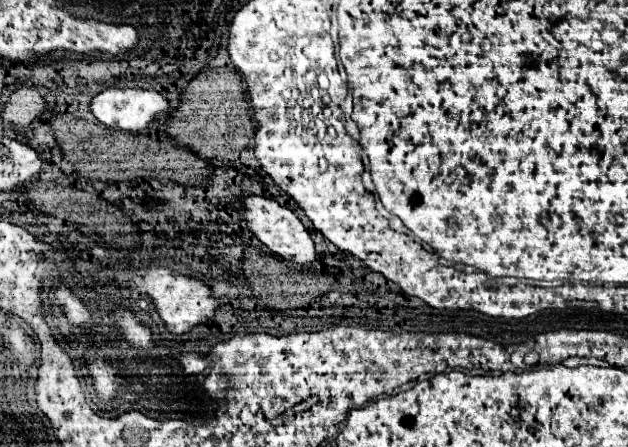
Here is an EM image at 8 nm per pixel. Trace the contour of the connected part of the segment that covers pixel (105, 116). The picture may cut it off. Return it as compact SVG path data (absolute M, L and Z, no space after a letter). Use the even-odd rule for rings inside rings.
M108 88L96 94L90 100L90 112L96 116L98 122L102 122L108 128L126 130L126 132L140 132L146 130L152 122L156 122L160 116L170 112L170 102L158 94L156 90L120 90L120 88Z

